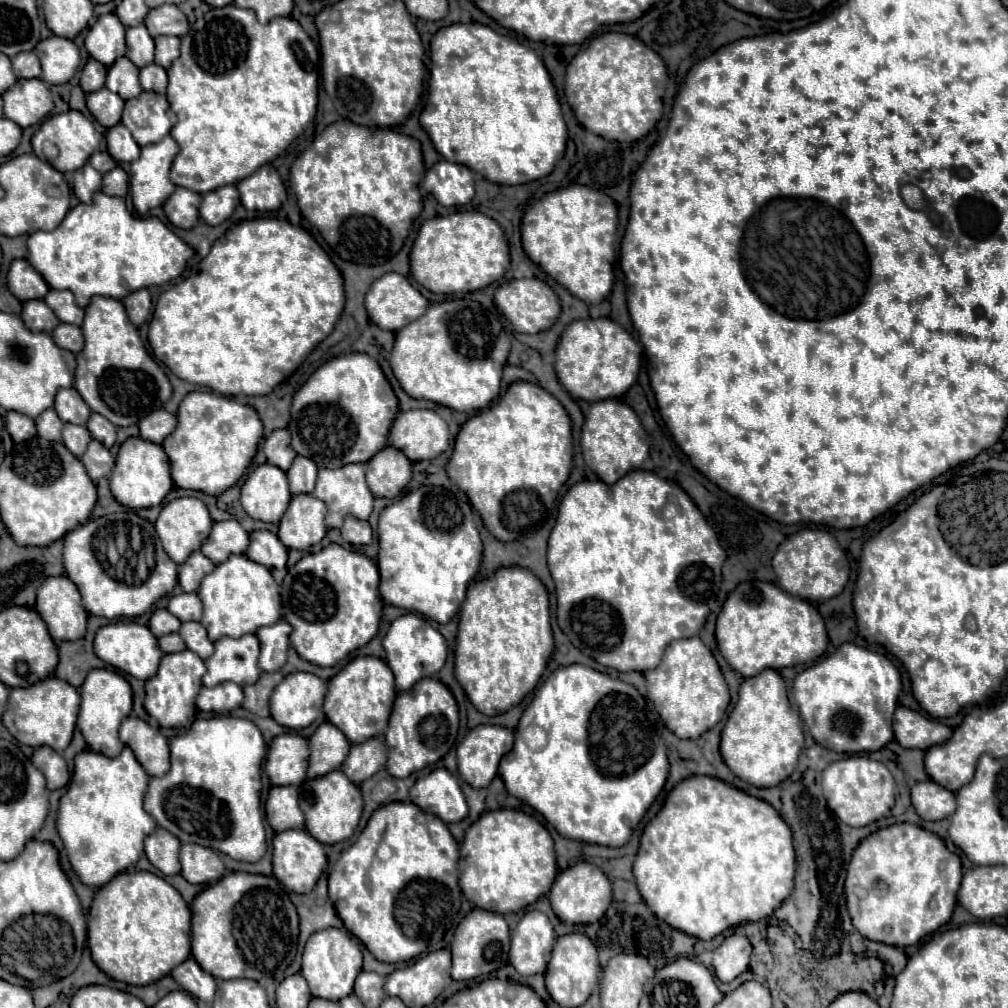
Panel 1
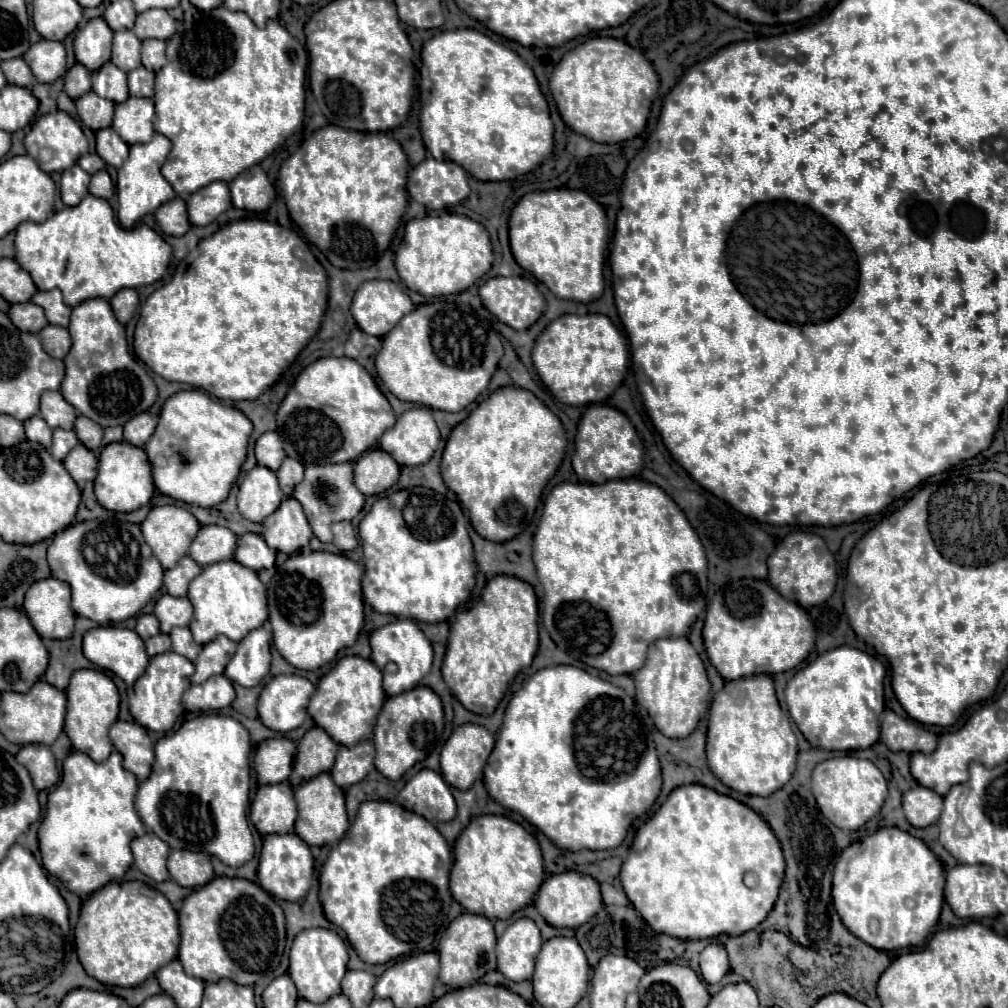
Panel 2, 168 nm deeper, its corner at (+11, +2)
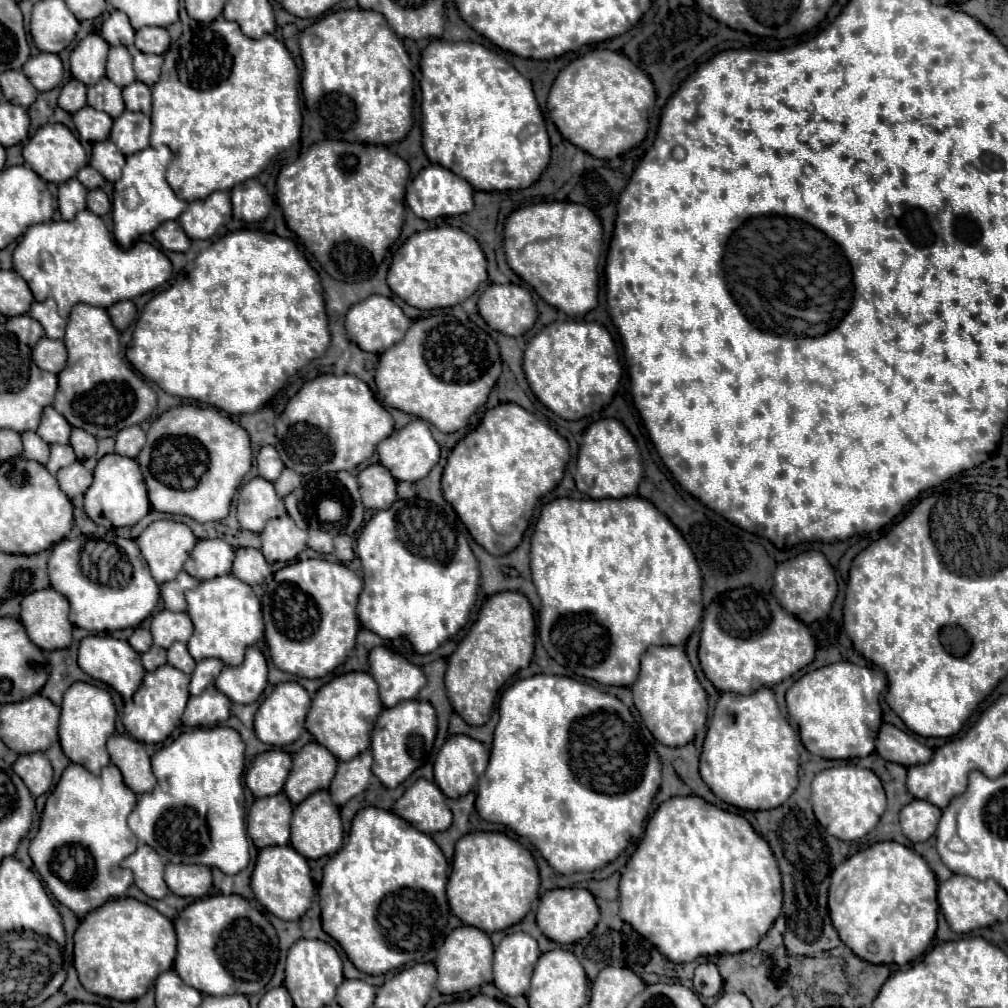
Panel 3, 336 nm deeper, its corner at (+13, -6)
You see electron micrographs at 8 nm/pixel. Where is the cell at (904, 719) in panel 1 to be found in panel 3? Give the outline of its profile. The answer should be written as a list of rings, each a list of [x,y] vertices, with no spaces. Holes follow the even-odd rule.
[[[882,724],[878,740],[876,740],[876,752],[888,760],[902,766],[914,766],[914,764],[926,764],[932,756],[932,750],[924,744],[920,744],[914,736],[906,734],[904,730]]]

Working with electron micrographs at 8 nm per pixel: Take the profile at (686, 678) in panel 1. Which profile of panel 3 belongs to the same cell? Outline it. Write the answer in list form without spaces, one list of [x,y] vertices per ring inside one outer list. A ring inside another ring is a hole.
[[[650,646],[642,656],[640,676],[632,686],[632,694],[646,728],[666,746],[686,746],[694,740],[696,730],[706,724],[706,690],[698,682],[682,646]]]

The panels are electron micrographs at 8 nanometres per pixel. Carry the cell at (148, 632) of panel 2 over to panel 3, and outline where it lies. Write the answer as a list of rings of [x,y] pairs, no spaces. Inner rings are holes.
[[[136,628],[134,630],[134,634],[128,638],[128,642],[130,642],[130,646],[136,650],[136,652],[146,652],[150,646],[152,646],[152,634],[150,634],[150,630],[146,630],[146,628]]]

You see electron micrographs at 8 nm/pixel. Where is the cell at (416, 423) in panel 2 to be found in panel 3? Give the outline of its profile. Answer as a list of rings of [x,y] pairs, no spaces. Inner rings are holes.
[[[414,418],[402,430],[396,430],[392,436],[388,436],[386,440],[382,440],[378,444],[378,454],[380,454],[380,464],[386,466],[396,480],[416,482],[416,480],[424,478],[432,470],[432,466],[438,462],[438,458],[440,458],[440,446],[432,438],[428,422],[424,422],[420,418]]]

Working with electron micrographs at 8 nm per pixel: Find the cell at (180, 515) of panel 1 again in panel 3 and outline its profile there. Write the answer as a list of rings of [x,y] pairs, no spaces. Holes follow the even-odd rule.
[[[156,520],[152,522],[138,538],[136,538],[138,546],[140,546],[140,552],[142,552],[142,558],[148,562],[150,566],[150,572],[154,576],[154,580],[158,584],[166,582],[166,580],[174,580],[174,576],[182,570],[184,562],[188,560],[194,544],[196,544],[196,538],[192,534],[192,530],[184,524],[184,522],[176,522],[176,520]]]

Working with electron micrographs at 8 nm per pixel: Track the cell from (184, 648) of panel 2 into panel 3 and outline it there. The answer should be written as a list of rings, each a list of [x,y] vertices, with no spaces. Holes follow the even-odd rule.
[[[174,642],[168,648],[168,664],[174,664],[178,670],[182,670],[186,674],[192,674],[194,666],[196,666],[196,660],[190,656],[184,642]]]

